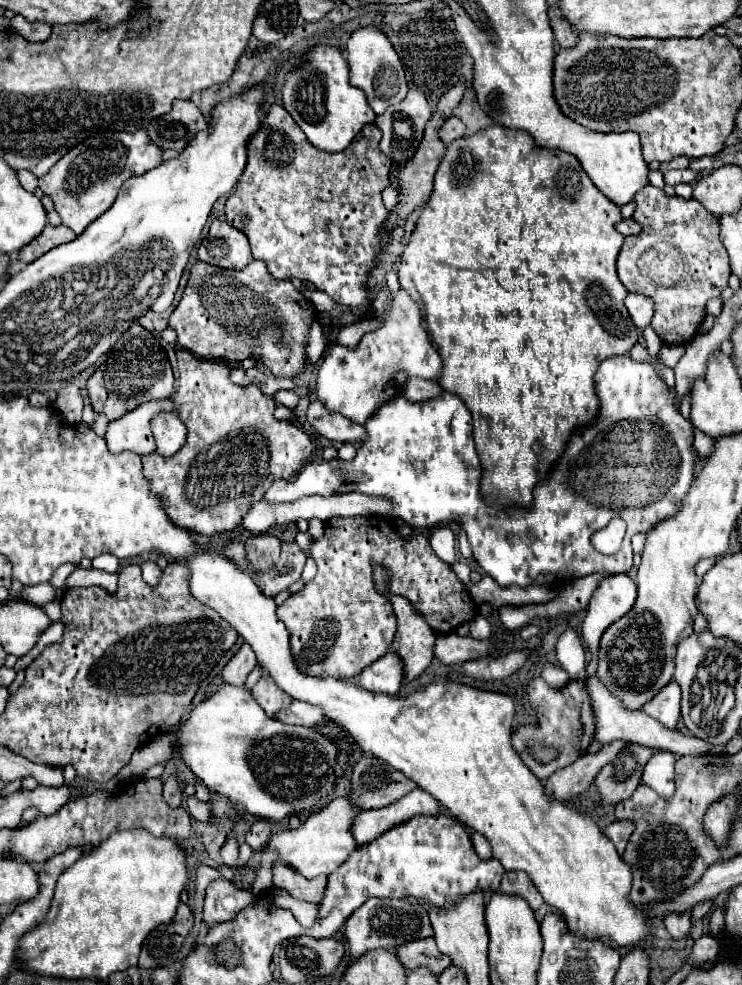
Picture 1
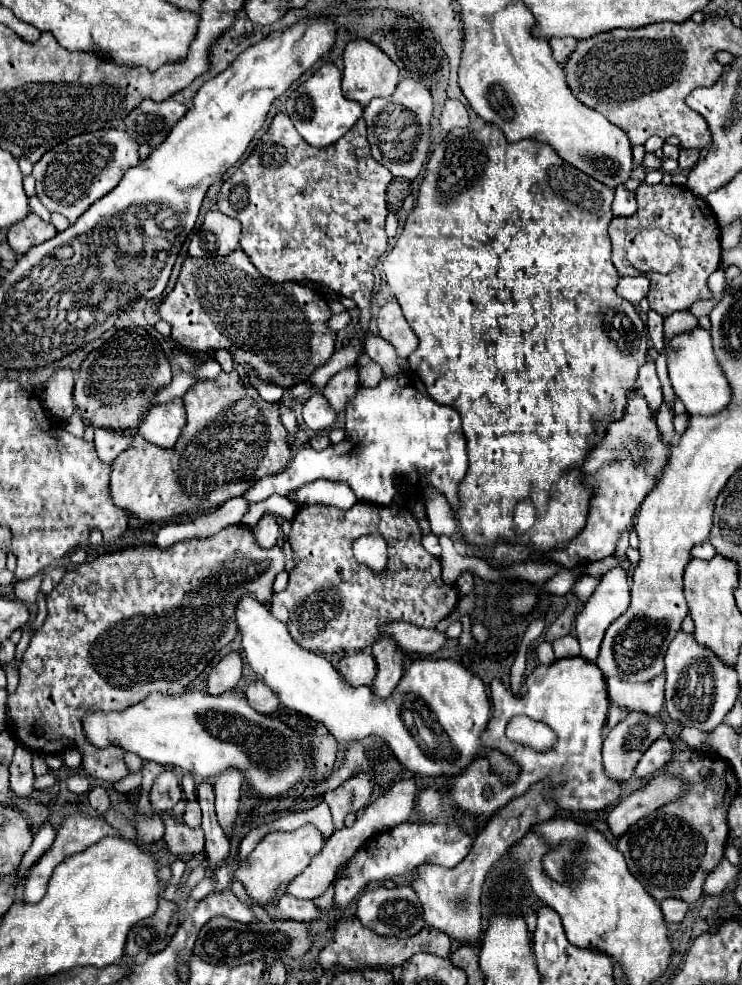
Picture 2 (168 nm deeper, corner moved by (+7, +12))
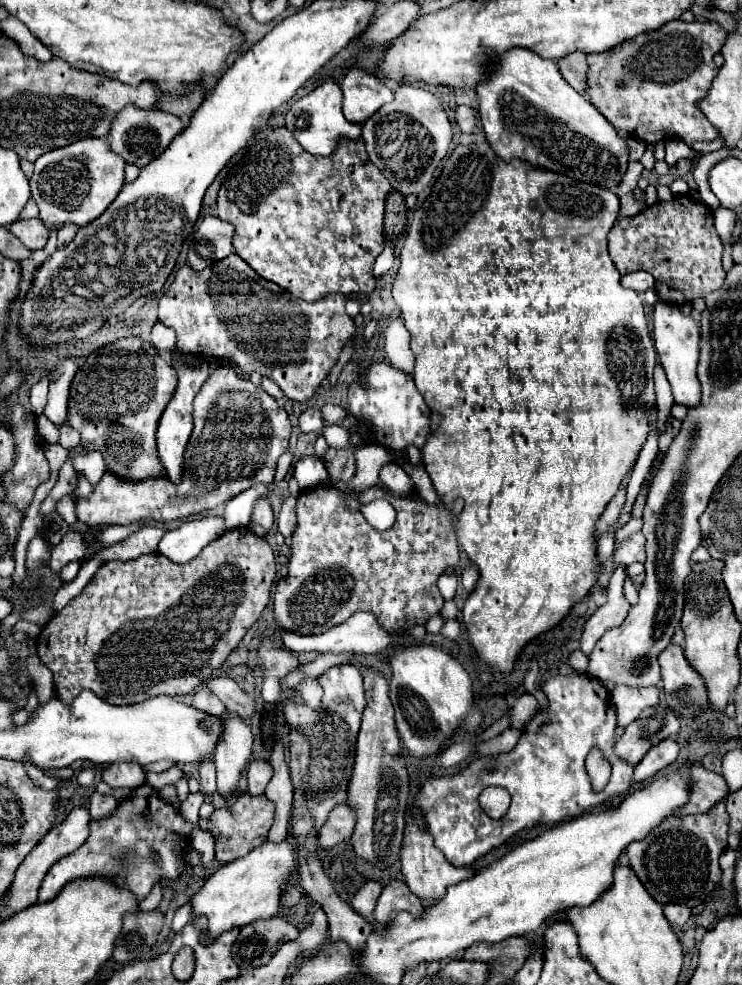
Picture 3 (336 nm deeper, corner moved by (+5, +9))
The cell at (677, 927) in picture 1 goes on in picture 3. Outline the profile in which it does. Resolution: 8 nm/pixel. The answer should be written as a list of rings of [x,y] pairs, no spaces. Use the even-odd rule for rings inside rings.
[[[665,905],[663,911],[665,911],[667,921],[671,925],[679,925],[679,927],[685,925],[689,921],[689,917],[691,917],[691,909],[685,907],[685,905]]]

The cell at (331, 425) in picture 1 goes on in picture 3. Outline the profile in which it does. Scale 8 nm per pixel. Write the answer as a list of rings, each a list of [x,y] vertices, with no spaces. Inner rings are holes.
[[[317,407],[303,409],[303,413],[299,415],[299,429],[303,433],[317,433],[323,427],[325,427],[325,421],[323,421],[321,409],[317,409]]]

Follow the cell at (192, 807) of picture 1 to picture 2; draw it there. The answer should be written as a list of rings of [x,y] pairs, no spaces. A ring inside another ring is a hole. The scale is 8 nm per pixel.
[[[187,800],[183,816],[179,816],[179,822],[189,824],[191,828],[201,828],[201,808],[197,800]]]

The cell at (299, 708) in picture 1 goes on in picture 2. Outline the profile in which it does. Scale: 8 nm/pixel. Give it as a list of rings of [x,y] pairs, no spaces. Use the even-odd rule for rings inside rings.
[[[261,680],[241,688],[241,692],[249,700],[251,708],[255,708],[255,712],[259,712],[259,714],[277,714],[279,698]]]

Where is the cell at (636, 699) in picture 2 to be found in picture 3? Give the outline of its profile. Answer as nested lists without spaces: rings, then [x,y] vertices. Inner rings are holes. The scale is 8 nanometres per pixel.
[[[615,685],[611,691],[611,699],[617,711],[617,723],[621,727],[627,727],[631,721],[639,717],[643,709],[659,703],[659,689],[657,687],[635,689],[627,685]]]

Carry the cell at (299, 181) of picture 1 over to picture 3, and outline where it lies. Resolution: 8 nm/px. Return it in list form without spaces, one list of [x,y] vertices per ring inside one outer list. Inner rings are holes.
[[[287,127],[275,129],[263,141],[249,147],[243,171],[233,171],[223,179],[217,197],[217,217],[235,225],[233,245],[237,255],[249,263],[263,279],[277,283],[291,295],[317,301],[327,293],[371,295],[375,291],[373,263],[383,251],[385,197],[391,191],[387,177],[369,163],[363,139],[341,139],[329,157],[311,157]]]

